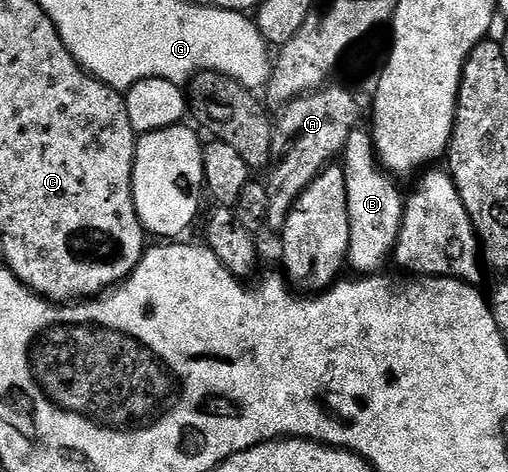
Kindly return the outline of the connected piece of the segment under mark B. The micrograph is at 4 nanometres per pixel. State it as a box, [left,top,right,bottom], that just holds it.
[341,127,405,275]

